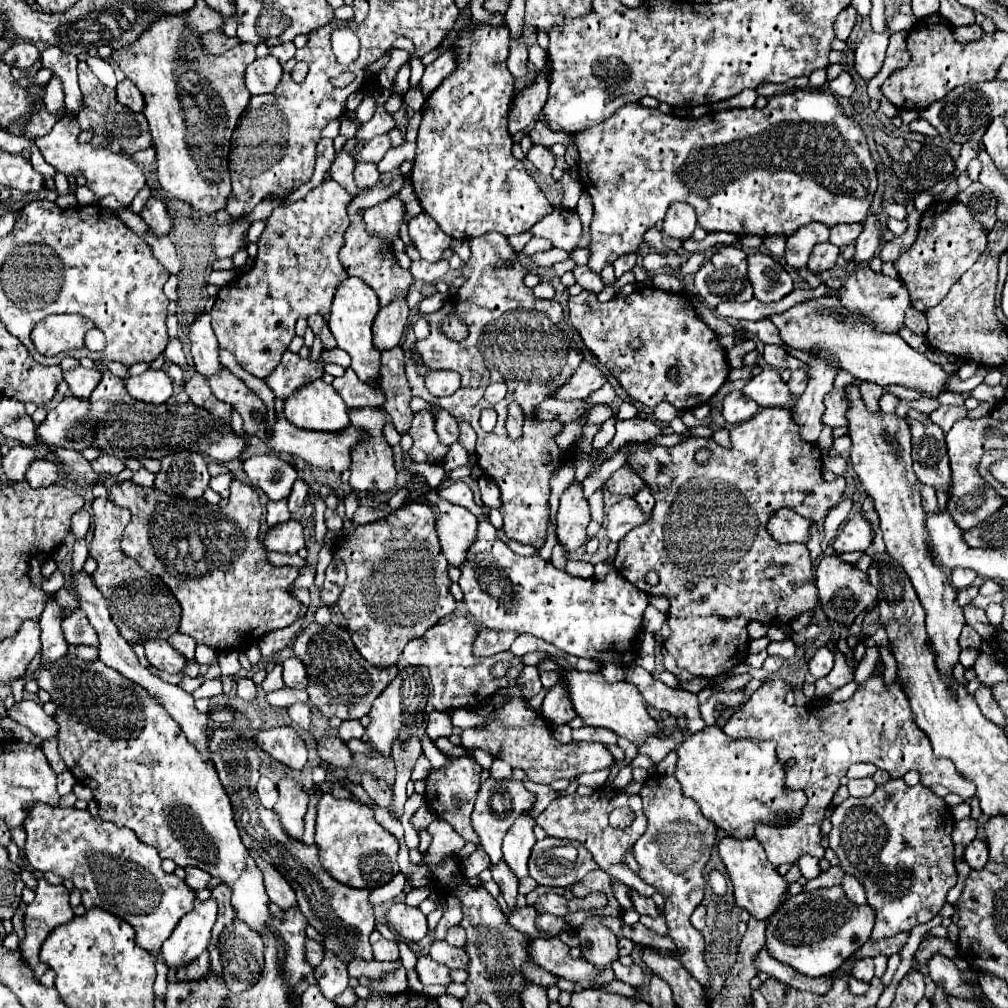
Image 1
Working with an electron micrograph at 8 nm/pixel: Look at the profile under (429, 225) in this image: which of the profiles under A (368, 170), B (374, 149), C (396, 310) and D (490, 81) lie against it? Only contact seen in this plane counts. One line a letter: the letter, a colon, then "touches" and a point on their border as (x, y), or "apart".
A: apart
B: apart
C: apart
D: touches (438, 224)

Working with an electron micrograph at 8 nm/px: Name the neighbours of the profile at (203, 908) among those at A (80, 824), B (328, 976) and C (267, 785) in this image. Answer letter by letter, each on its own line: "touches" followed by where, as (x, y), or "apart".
A: touches (176, 925)
B: apart
C: apart

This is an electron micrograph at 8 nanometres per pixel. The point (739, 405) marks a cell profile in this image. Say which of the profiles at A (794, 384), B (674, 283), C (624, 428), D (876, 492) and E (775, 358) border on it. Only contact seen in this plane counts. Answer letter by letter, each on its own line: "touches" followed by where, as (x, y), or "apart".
A: apart
B: apart
C: apart
D: apart
E: apart

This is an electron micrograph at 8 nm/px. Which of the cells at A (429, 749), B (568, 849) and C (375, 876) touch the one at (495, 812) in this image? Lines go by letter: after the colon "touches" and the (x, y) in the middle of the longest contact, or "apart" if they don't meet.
A: apart
B: apart
C: apart

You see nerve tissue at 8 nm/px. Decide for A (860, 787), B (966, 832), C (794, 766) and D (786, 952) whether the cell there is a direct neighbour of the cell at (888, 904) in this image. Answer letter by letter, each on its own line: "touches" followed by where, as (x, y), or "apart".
A: touches (865, 796)
B: touches (953, 840)
C: touches (924, 785)
D: touches (874, 919)

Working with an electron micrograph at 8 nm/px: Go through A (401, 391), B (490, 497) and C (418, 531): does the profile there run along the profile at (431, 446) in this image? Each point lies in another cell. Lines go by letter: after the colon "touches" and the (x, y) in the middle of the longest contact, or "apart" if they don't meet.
A: touches (411, 422)
B: apart
C: apart

